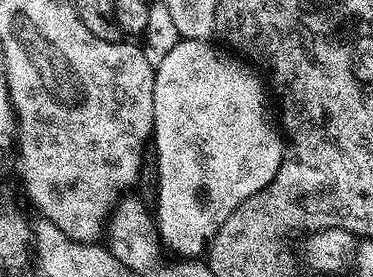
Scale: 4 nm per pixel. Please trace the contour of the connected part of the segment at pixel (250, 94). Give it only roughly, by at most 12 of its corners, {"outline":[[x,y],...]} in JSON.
{"outline":[[211,40],[155,66],[154,216],[178,255],[278,175],[257,70]]}

